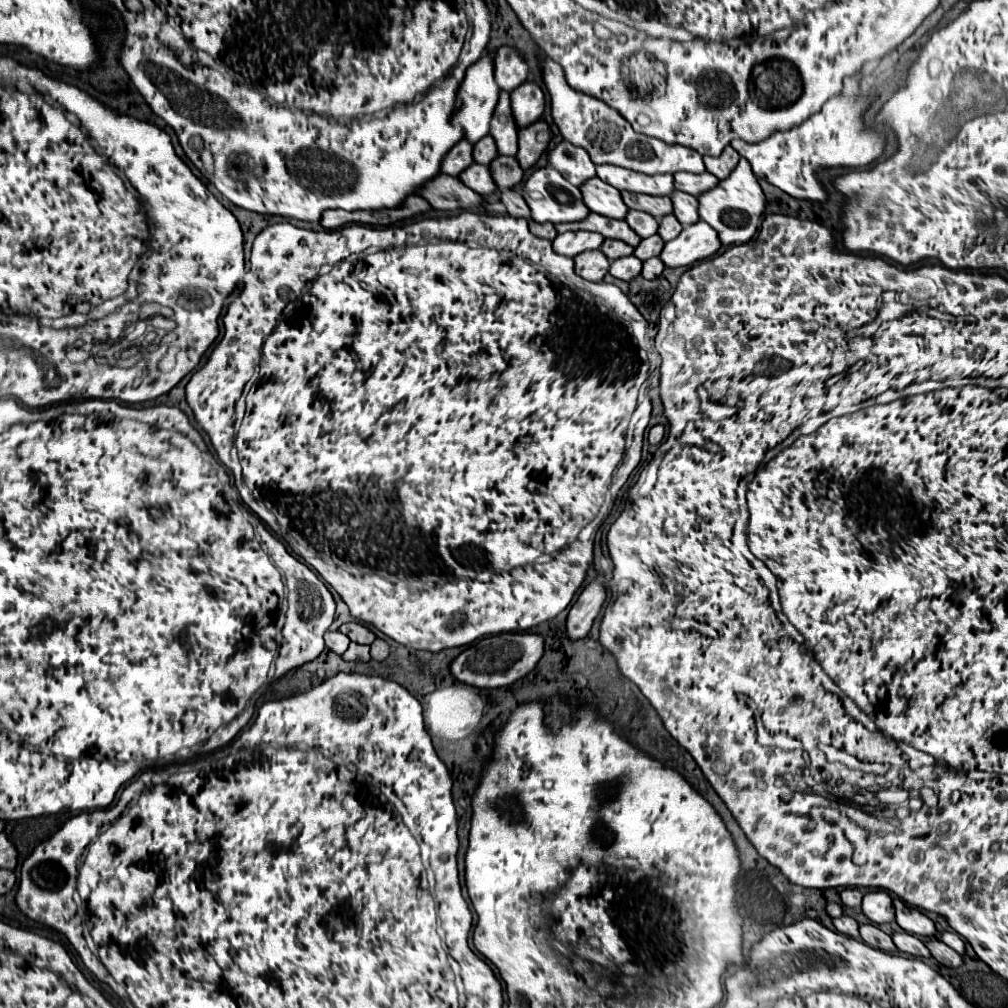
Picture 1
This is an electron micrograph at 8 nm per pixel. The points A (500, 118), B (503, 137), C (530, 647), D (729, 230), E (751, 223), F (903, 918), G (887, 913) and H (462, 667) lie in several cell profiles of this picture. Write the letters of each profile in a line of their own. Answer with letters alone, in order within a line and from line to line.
A B
C H
D E
F
G

